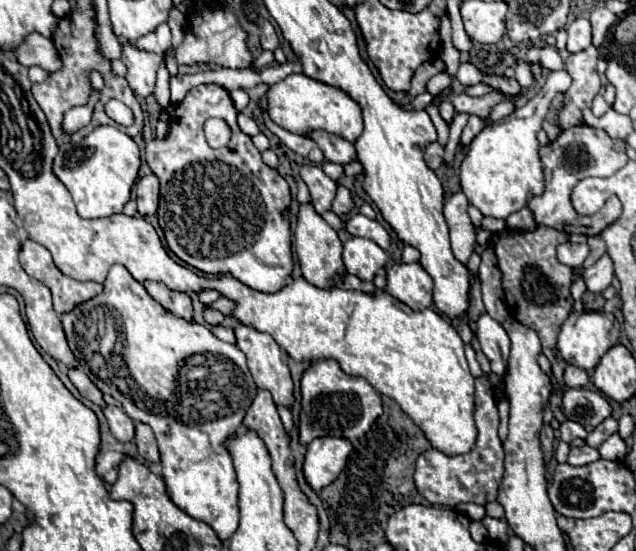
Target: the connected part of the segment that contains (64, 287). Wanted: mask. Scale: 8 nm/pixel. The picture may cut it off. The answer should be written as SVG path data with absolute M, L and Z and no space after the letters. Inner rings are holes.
M30 239L20 249L20 263L30 277L38 279L50 289L54 299L54 309L60 315L74 309L74 305L80 305L82 301L88 301L90 297L96 297L98 293L102 293L100 283L92 283L92 281L82 283L66 277L54 265L50 251Z

